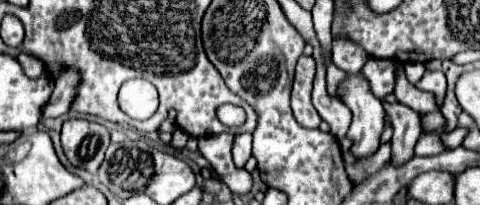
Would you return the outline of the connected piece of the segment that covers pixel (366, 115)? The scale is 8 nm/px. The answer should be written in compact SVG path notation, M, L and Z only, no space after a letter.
M348 74L340 82L336 96L354 114L354 124L348 132L350 140L354 140L354 146L350 152L358 158L372 156L380 146L380 134L382 134L384 116L386 116L380 98L372 94L370 84L362 74Z

